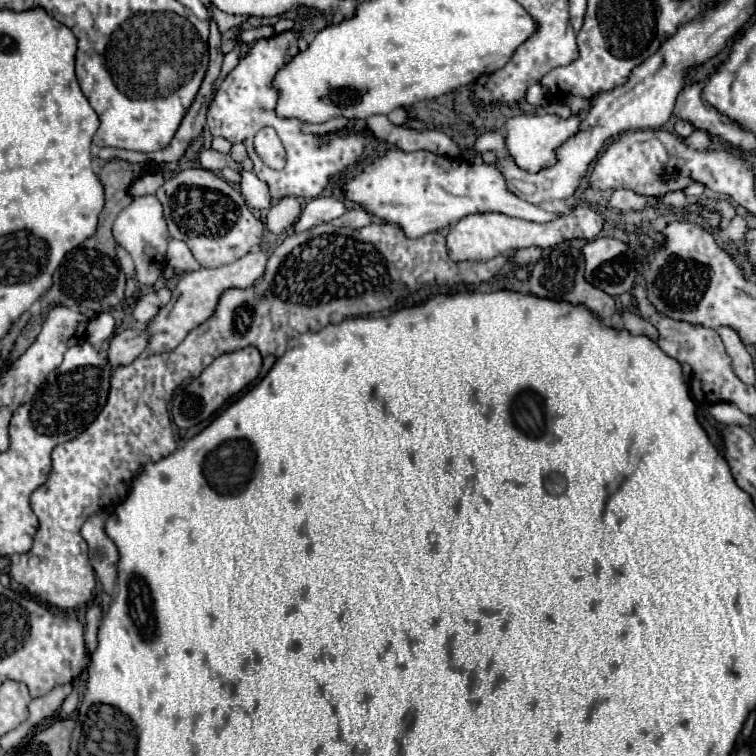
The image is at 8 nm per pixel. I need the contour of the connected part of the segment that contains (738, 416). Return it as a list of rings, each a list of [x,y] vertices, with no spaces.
[[[728,402],[712,404],[708,408],[708,412],[722,424],[738,424],[738,426],[748,426],[750,424],[750,416],[746,416],[734,404],[728,404]]]

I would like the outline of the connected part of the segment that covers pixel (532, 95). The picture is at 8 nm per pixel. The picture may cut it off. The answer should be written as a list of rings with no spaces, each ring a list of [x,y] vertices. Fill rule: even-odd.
[[[540,82],[534,84],[534,86],[530,86],[530,88],[528,88],[528,94],[526,94],[526,100],[528,100],[530,104],[534,104],[534,106],[544,106],[544,104],[548,102],[546,92],[544,92],[544,86],[542,86]]]

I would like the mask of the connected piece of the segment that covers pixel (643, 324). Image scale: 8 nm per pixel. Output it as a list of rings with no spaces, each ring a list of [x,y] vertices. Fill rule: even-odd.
[[[624,312],[624,328],[630,330],[632,334],[646,334],[652,340],[658,340],[658,332],[652,324],[648,324],[648,320],[644,320],[640,314],[636,312]]]

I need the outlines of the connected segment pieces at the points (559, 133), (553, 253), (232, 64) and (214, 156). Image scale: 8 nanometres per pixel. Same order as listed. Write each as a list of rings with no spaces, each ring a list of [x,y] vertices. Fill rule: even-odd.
[[[588,108],[576,116],[560,118],[556,114],[522,114],[510,118],[506,122],[506,152],[516,160],[516,164],[528,172],[538,172],[550,164],[554,164],[554,148],[566,142],[570,136],[576,134],[576,128],[584,120]]]
[[[566,240],[564,244],[556,244],[556,248],[546,248],[542,252],[542,258],[534,264],[532,276],[530,276],[530,292],[536,296],[546,296],[552,300],[566,300],[572,304],[586,304],[598,318],[612,316],[616,312],[616,302],[612,296],[608,296],[604,290],[588,284],[584,280],[584,248],[586,240]]]
[[[237,43],[235,48],[231,52],[224,55],[220,76],[213,85],[214,94],[219,89],[220,85],[222,84],[228,73],[230,73],[230,71],[233,70],[238,64],[240,60],[240,53],[241,53],[241,44]]]
[[[204,148],[204,150],[200,152],[200,164],[202,164],[206,170],[212,170],[212,172],[222,170],[224,166],[230,166],[230,168],[234,168],[234,170],[238,170],[238,172],[244,170],[242,164],[234,162],[228,154],[222,154],[222,152],[214,150],[214,148]]]

